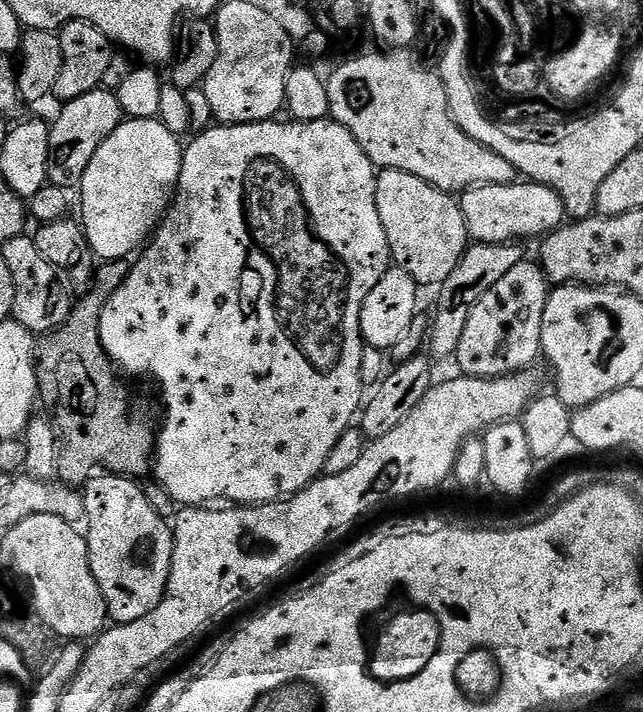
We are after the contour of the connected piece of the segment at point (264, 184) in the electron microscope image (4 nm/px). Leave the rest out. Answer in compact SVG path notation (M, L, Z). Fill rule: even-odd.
M331 118L291 122L292 124L276 123L275 119L270 119L264 120L260 124L220 124L199 133L195 137L196 141L189 148L187 145L183 149L184 161L180 167L180 180L176 183L174 199L166 215L161 219L150 243L139 253L139 256L141 255L140 261L129 267L126 282L122 282L122 286L118 286L118 290L108 299L102 310L100 341L113 364L125 373L128 371L133 372L136 376L153 376L160 383L160 392L164 395L164 408L168 411L168 421L161 428L158 428L154 449L154 477L156 476L155 483L163 488L168 493L168 497L180 506L208 506L213 502L231 502L233 505L269 504L275 500L285 500L287 496L293 496L294 493L300 492L323 473L326 458L330 458L330 450L334 450L334 445L337 444L338 438L342 438L344 431L353 427L354 421L361 411L362 401L366 396L364 383L360 381L362 354L366 347L364 338L360 335L360 315L362 314L362 306L366 302L366 294L370 294L370 290L374 290L374 286L378 286L378 282L382 282L382 278L389 268L393 267L390 246L386 242L386 230L382 230L382 218L378 218L378 202L376 201L378 169L372 163L371 158L362 150L362 146L358 146L354 134L350 134L350 130L345 124L337 124Z

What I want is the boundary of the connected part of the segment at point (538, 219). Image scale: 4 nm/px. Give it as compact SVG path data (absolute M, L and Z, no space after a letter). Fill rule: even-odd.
M479 184L476 188L459 193L458 203L462 218L466 218L468 239L477 244L511 244L529 242L532 239L535 241L561 227L566 220L562 198L551 184Z

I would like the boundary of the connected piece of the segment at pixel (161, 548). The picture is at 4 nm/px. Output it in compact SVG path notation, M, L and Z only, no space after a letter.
M96 474L83 485L84 516L88 520L86 539L88 542L88 557L90 570L98 582L108 607L108 615L117 624L134 622L138 618L146 618L158 602L166 594L166 586L172 573L174 558L173 525L168 524L165 517L148 499L147 491L139 488L135 479L115 474Z

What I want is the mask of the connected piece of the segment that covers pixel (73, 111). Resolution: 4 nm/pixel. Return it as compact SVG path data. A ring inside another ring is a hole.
M99 88L80 98L67 101L55 122L51 123L50 156L47 162L48 181L66 189L73 189L85 176L90 159L97 149L123 123L124 115L115 91Z

